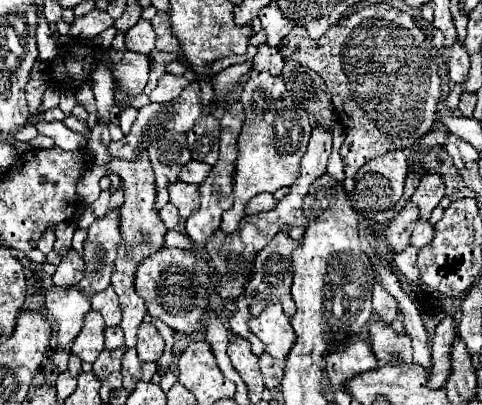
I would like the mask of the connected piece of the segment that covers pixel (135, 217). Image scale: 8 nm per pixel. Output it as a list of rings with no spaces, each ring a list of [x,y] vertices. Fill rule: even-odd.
[[[144,157],[144,161],[134,161],[134,163],[112,159],[112,163],[108,167],[88,167],[86,173],[80,177],[80,181],[76,183],[78,197],[82,193],[82,197],[80,197],[82,201],[94,203],[98,197],[96,195],[98,181],[106,173],[116,173],[124,183],[124,205],[122,205],[122,221],[120,221],[122,241],[120,241],[120,249],[118,249],[118,257],[116,257],[116,267],[112,271],[112,287],[116,289],[116,293],[120,297],[120,307],[122,307],[120,327],[124,329],[126,347],[136,347],[136,331],[146,315],[146,307],[144,307],[144,299],[134,289],[134,275],[136,275],[138,263],[144,257],[156,253],[164,245],[166,227],[164,227],[162,219],[158,217],[158,211],[154,211],[156,191],[154,191],[154,173],[152,173],[152,165],[150,165],[148,157]]]

